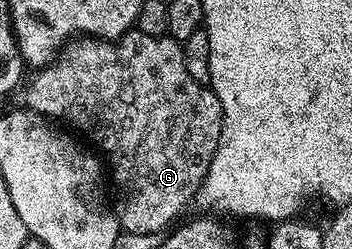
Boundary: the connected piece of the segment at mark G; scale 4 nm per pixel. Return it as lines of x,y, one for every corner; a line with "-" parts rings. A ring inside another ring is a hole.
137,28
113,40
82,36
64,45
58,57
49,66
41,67
30,87
29,82
25,87
25,105
29,109
65,124
98,145
97,153
104,159
109,177
114,177
112,190
118,193
118,225
125,233
165,231
171,225
169,222
193,203
218,147
222,131
220,100
209,85
188,76
182,48
183,43
175,38
144,36

